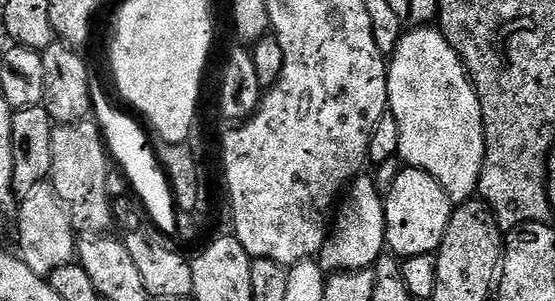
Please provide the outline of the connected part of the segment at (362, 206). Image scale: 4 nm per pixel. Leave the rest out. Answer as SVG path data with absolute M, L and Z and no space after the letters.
M360 175L350 182L349 188L334 214L327 241L317 258L319 266L323 270L328 274L333 274L371 269L379 258L384 256L387 243L384 204L384 194L376 187L370 176Z

